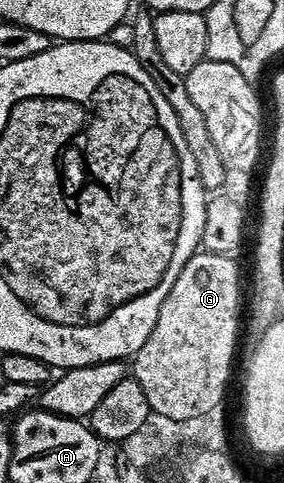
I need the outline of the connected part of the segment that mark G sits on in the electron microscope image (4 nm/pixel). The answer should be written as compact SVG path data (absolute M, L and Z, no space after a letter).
M200 251L185 268L178 270L177 276L174 278L173 291L169 291L169 295L161 307L161 315L157 319L155 330L149 335L149 343L145 343L145 347L141 347L141 351L133 358L134 380L139 381L141 387L145 387L145 395L149 399L152 414L163 415L177 421L201 419L202 416L216 412L220 408L219 404L226 399L227 384L231 381L231 368L235 365L235 348L239 345L239 265L235 261L237 260L234 256Z

